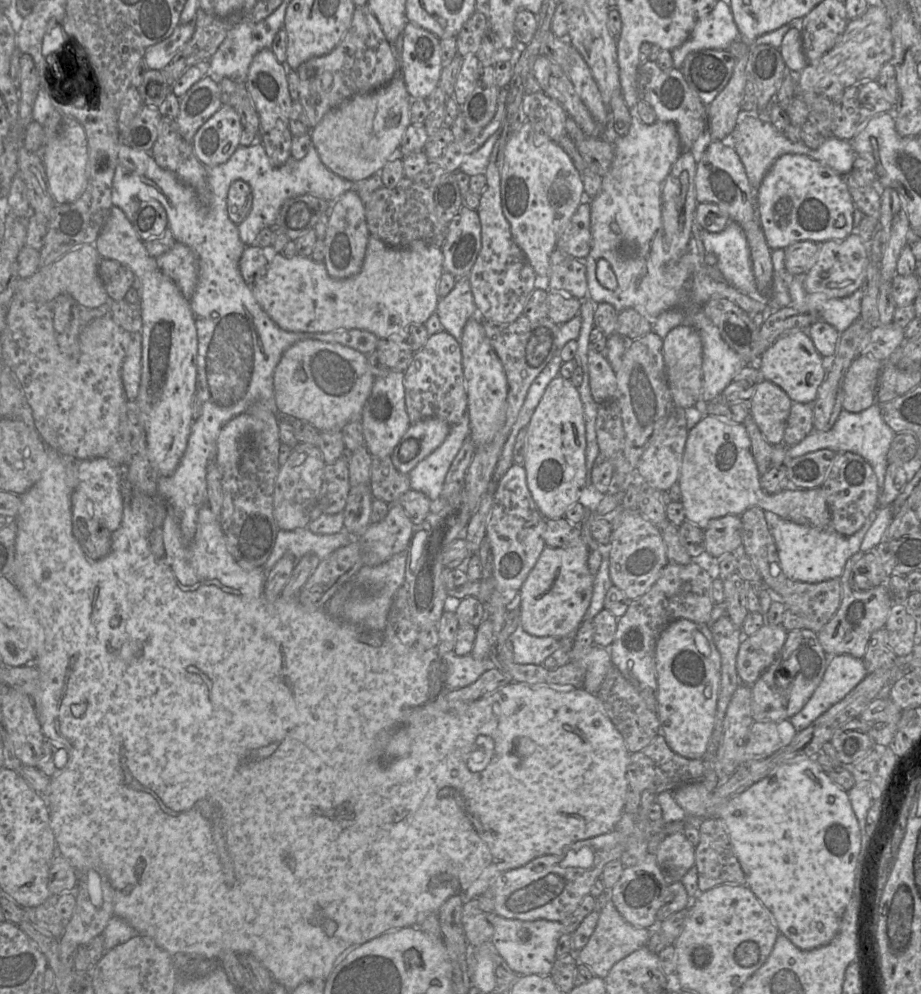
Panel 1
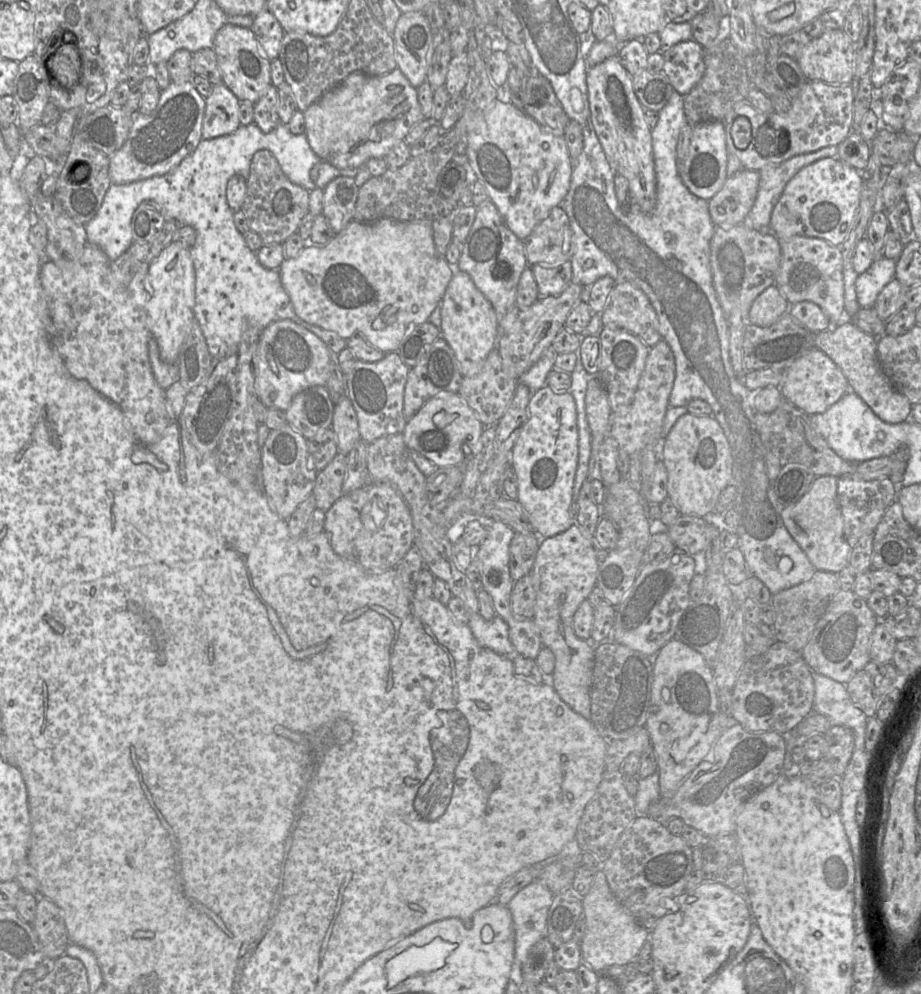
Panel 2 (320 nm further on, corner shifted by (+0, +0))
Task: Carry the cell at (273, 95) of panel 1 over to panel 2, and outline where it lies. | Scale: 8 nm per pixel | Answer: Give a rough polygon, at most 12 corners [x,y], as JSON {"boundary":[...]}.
{"boundary":[[226,24],[212,47],[223,84],[256,103],[270,60],[250,28]]}

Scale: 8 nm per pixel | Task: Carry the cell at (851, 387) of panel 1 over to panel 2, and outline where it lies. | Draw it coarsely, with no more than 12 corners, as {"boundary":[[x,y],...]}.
{"boundary":[[802,235],[778,240],[774,285],[817,304],[831,327],[844,307],[840,248]]}

